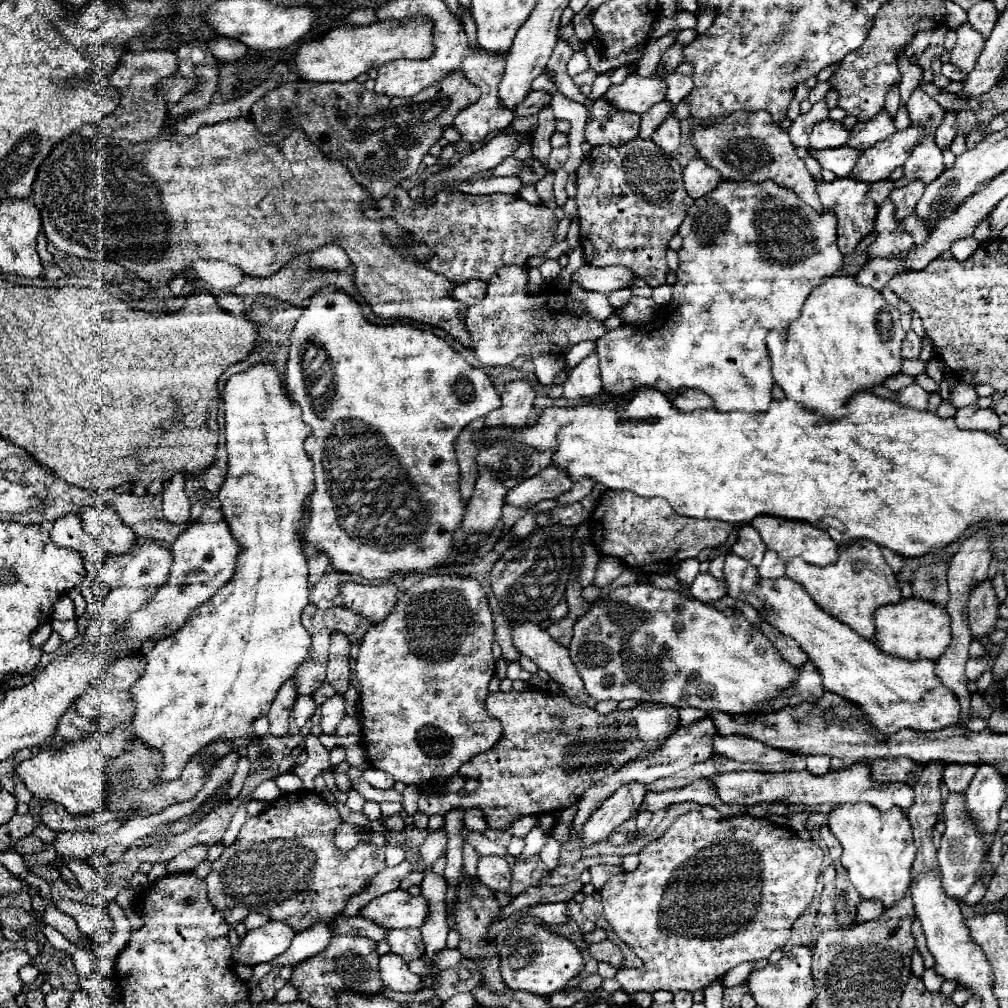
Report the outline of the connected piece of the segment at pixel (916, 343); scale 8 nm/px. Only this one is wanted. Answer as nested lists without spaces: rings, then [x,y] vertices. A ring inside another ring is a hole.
[[[910,330],[910,332],[906,334],[904,344],[902,344],[902,354],[904,354],[904,358],[916,360],[916,358],[920,356],[920,348],[922,348],[922,340],[920,340],[920,336],[916,336],[916,332]]]

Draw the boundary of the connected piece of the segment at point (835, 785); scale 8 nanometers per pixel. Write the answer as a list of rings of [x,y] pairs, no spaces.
[[[854,764],[842,770],[830,770],[824,776],[812,776],[808,770],[804,772],[782,772],[782,774],[766,774],[766,772],[720,772],[708,778],[716,788],[718,798],[724,804],[762,804],[762,802],[782,802],[782,804],[856,804],[868,802],[878,810],[890,810],[898,806],[902,812],[914,804],[914,792],[908,784],[880,784],[868,780],[868,766]]]

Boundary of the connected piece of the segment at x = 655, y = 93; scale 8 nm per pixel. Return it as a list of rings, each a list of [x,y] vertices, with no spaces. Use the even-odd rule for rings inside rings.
[[[630,74],[624,84],[610,86],[606,98],[614,104],[614,108],[630,110],[630,112],[646,112],[654,104],[664,100],[666,82],[658,76],[642,78],[638,74]]]

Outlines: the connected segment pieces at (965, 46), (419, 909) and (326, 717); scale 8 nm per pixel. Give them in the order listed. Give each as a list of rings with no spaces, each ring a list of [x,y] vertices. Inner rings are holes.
[[[968,22],[962,28],[958,28],[956,34],[958,40],[954,50],[950,52],[950,64],[962,72],[970,72],[984,48],[984,40]]]
[[[402,888],[372,900],[362,912],[364,918],[376,920],[376,924],[384,924],[384,928],[420,928],[428,914],[428,900],[422,894],[410,896]]]
[[[340,694],[332,696],[330,700],[326,700],[322,706],[320,706],[320,712],[322,712],[322,720],[320,720],[320,726],[322,726],[322,732],[324,734],[334,734],[336,732],[336,726],[342,722],[342,718],[346,716],[346,704],[344,704],[344,698]]]

